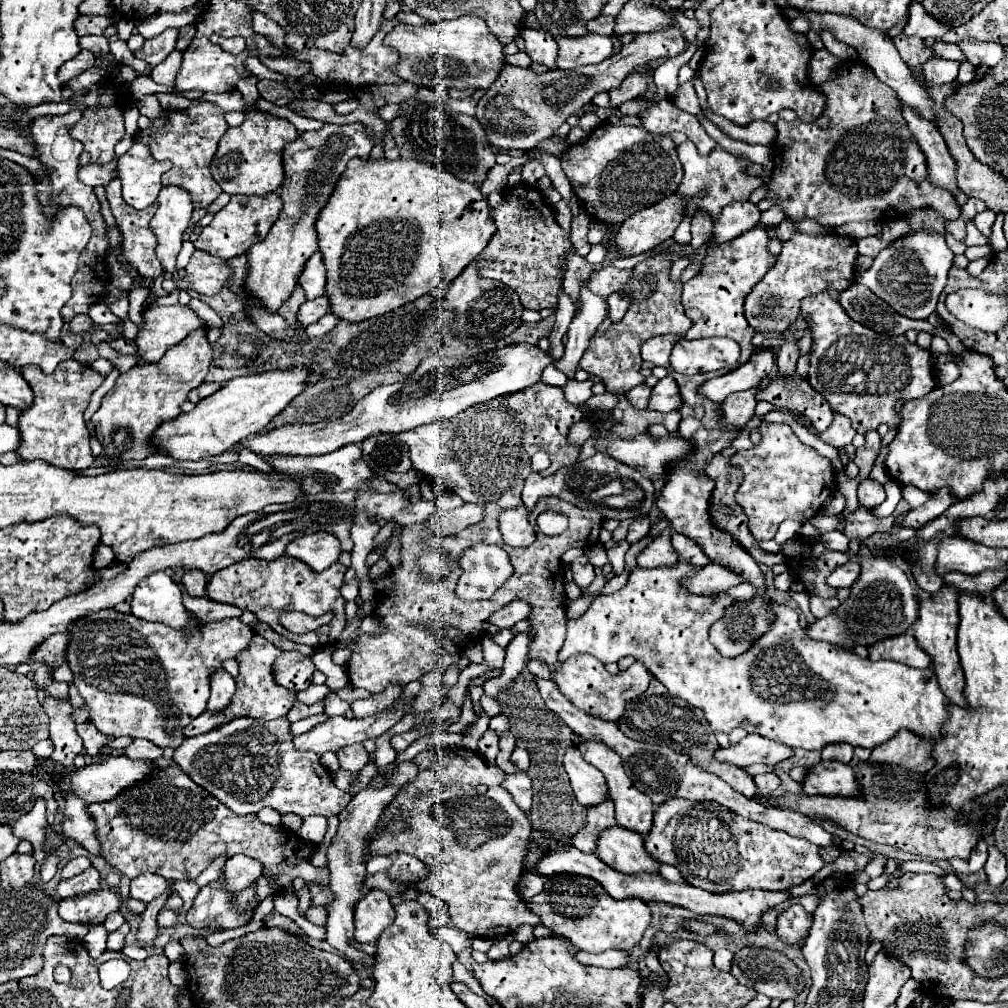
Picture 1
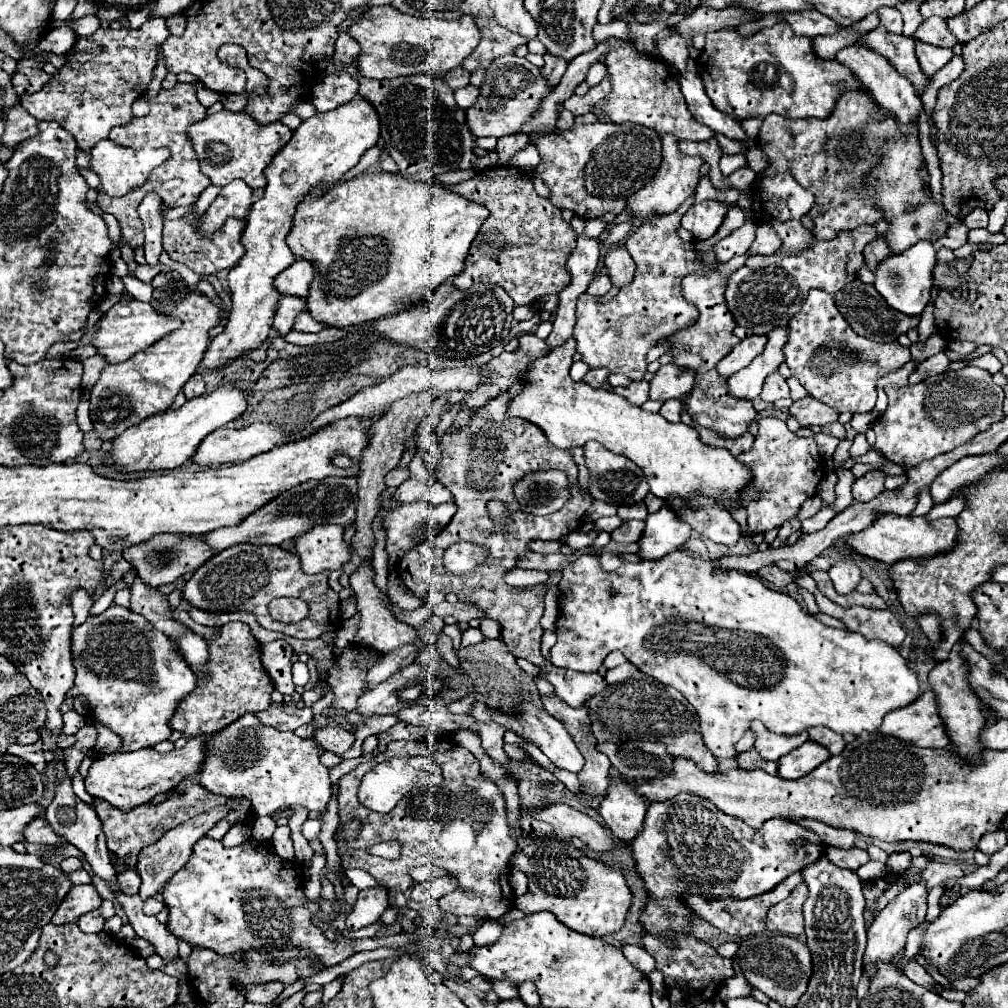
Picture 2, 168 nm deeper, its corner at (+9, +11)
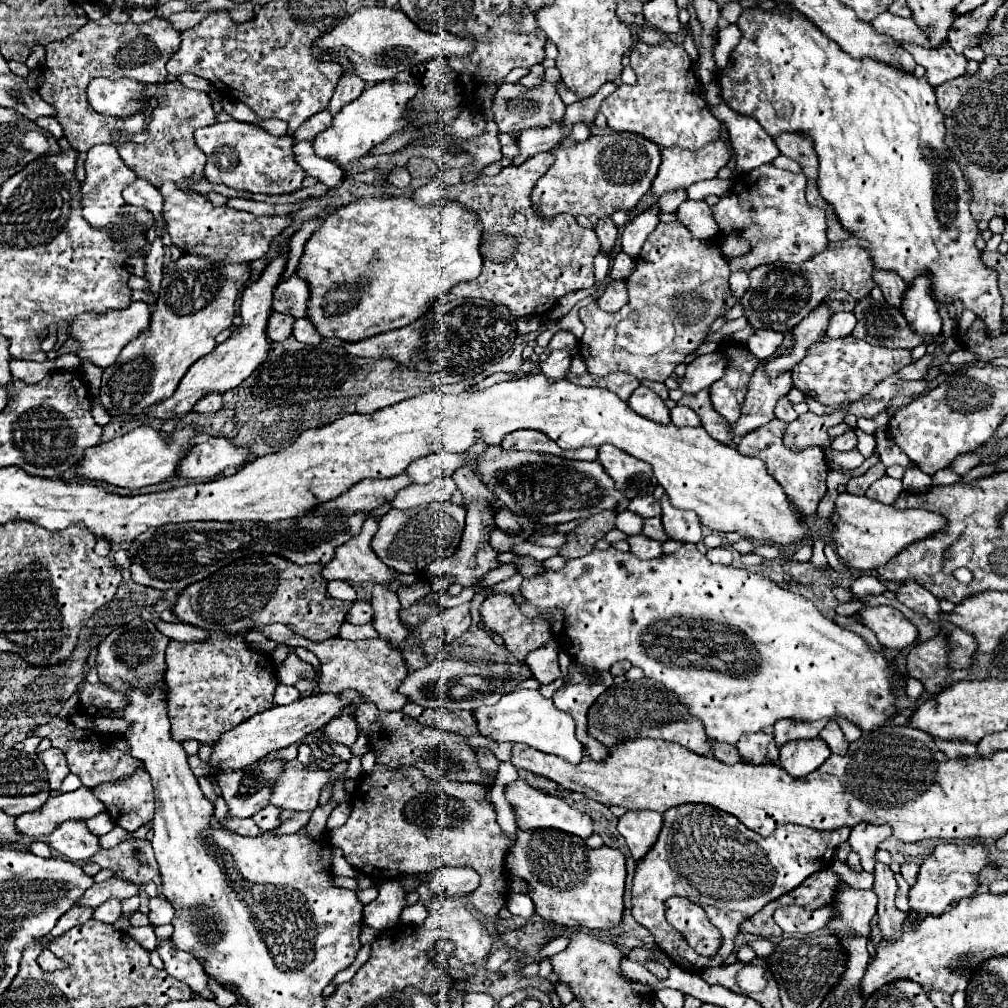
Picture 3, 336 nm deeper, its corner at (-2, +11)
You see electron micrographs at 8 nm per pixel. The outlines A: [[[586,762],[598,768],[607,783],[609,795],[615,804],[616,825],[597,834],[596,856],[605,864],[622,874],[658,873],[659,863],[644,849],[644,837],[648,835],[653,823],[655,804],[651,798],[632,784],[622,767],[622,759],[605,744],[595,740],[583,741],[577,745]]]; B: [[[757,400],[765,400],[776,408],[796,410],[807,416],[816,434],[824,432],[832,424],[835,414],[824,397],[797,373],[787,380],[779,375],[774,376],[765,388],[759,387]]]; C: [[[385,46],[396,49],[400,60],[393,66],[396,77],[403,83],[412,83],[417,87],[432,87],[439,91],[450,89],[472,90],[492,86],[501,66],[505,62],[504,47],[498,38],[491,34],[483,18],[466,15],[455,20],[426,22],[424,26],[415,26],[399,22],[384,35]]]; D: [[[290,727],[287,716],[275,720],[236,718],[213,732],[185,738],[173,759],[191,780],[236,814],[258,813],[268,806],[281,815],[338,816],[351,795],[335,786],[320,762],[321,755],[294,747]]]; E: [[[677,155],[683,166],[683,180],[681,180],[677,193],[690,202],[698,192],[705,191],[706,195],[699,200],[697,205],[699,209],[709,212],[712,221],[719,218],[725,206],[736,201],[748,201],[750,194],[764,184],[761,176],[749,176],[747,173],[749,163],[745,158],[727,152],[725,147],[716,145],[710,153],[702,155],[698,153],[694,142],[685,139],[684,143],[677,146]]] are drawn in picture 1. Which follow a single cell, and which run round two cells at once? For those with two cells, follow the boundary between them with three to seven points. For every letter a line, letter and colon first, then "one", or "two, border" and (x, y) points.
A: two, border (617, 825), (636, 831), (643, 837)
B: one
C: one
D: one
E: one

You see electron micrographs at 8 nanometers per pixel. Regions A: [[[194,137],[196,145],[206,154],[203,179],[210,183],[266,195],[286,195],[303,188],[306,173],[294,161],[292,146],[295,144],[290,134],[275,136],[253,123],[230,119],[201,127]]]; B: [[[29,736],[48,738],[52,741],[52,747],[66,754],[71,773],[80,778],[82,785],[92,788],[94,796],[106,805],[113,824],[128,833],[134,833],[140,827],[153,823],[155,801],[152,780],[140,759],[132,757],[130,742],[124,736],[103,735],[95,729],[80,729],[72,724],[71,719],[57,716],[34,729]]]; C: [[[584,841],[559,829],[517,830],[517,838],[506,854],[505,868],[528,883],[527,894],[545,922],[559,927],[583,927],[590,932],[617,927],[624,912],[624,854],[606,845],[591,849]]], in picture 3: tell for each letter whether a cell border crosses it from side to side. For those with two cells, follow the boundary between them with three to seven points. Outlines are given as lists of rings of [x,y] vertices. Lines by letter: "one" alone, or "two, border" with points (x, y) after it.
A: one
B: two, border (143, 768), (137, 769), (129, 777), (121, 778), (115, 782), (105, 782), (92, 788)
C: one

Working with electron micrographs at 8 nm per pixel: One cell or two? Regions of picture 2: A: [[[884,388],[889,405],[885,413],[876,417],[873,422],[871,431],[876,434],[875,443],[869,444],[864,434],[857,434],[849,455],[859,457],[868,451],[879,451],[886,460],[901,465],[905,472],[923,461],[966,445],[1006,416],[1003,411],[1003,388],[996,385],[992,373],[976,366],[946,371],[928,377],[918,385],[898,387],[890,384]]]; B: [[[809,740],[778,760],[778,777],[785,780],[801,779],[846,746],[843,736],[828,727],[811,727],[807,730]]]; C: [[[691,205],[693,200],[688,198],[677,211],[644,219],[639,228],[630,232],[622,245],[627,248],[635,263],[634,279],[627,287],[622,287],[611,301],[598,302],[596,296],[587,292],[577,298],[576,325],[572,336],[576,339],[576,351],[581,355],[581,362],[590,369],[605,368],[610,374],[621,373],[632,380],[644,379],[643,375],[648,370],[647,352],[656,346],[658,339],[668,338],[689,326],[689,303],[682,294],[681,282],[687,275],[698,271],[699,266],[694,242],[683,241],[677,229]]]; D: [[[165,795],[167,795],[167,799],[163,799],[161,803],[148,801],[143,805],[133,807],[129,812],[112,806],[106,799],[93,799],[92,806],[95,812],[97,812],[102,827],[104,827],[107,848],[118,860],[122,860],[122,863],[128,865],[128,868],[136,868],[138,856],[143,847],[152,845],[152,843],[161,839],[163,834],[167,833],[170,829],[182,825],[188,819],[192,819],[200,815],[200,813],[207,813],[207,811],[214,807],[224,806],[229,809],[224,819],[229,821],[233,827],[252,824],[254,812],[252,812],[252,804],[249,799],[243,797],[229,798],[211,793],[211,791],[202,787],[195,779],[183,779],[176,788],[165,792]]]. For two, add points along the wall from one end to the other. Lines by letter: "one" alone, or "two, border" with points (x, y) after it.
A: one
B: two, border (809, 740), (818, 742), (832, 755)
C: one
D: one

